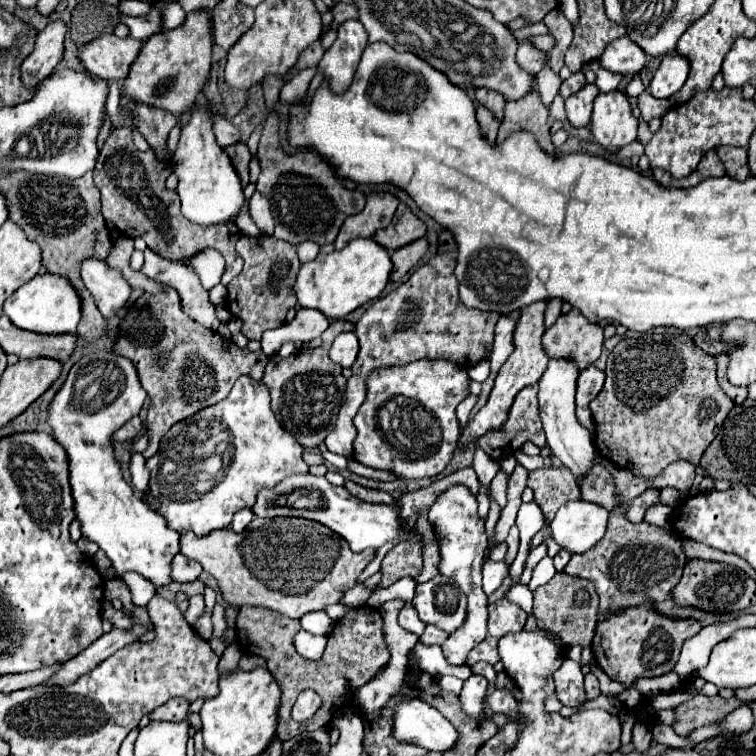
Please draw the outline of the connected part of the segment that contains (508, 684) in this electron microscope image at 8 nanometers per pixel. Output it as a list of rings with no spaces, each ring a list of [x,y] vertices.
[[[497,672],[497,678],[495,678],[495,688],[497,688],[497,690],[507,688],[507,690],[511,690],[511,694],[517,694],[517,692],[519,692],[517,684],[515,684],[509,676],[505,676],[505,672]]]

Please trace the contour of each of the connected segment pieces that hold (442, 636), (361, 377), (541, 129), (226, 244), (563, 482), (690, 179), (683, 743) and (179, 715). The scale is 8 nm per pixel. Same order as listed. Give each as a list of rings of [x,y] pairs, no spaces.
[[[429,624],[429,626],[425,628],[425,632],[419,636],[419,640],[421,640],[423,644],[437,644],[437,646],[441,646],[447,638],[449,638],[449,634],[443,632],[441,628],[435,628],[433,624]]]
[[[453,252],[433,256],[425,266],[417,268],[407,282],[391,290],[387,296],[375,300],[355,324],[361,350],[351,368],[353,376],[347,380],[347,400],[339,410],[335,428],[325,438],[329,452],[351,456],[357,434],[353,416],[365,400],[365,382],[373,370],[383,366],[403,366],[421,358],[445,358],[461,368],[471,368],[491,354],[493,328],[499,320],[499,314],[467,308],[459,300],[459,282],[453,274],[455,264],[457,254]]]
[[[533,90],[529,96],[521,100],[505,104],[505,116],[503,116],[503,124],[499,126],[497,144],[503,144],[509,134],[521,130],[531,132],[537,138],[539,146],[549,156],[555,154],[555,148],[551,144],[551,134],[549,134],[549,110],[541,102],[537,90]]]
[[[111,128],[101,154],[95,166],[95,186],[101,190],[101,206],[105,220],[113,222],[125,236],[137,238],[141,236],[147,246],[173,262],[187,264],[187,256],[195,256],[195,252],[203,252],[207,248],[215,248],[227,262],[225,274],[221,282],[227,286],[243,268],[243,258],[235,252],[235,240],[239,238],[239,230],[231,224],[231,240],[229,240],[229,224],[223,226],[199,226],[183,218],[179,210],[179,196],[175,190],[165,188],[167,176],[173,172],[171,160],[159,160],[155,150],[137,150],[131,140],[131,128]]]
[[[541,468],[529,472],[527,486],[535,492],[535,502],[543,506],[545,520],[551,522],[555,512],[571,498],[581,498],[581,488],[567,468]]]
[[[709,150],[705,152],[705,156],[701,158],[697,170],[685,178],[673,178],[669,172],[663,172],[663,170],[653,170],[653,178],[661,184],[661,186],[667,186],[667,188],[693,188],[697,186],[699,182],[707,180],[707,178],[719,178],[725,174],[725,168],[723,168],[723,162],[719,160],[717,152],[715,150]]]
[[[658,723],[652,730],[653,739],[659,744],[665,744],[673,748],[694,748],[695,744],[688,738],[678,736],[668,725]]]
[[[169,700],[167,704],[155,708],[151,712],[151,720],[169,720],[169,722],[181,722],[185,716],[187,716],[187,710],[189,710],[189,702],[185,700]]]

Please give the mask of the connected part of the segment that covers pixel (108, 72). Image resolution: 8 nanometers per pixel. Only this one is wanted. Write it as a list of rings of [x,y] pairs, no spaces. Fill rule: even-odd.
[[[107,34],[81,46],[79,58],[93,76],[123,82],[129,76],[131,64],[137,60],[141,46],[143,42],[137,38],[119,38],[115,34]]]

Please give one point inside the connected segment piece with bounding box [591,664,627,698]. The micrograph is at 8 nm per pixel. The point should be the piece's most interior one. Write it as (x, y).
(609, 687)

